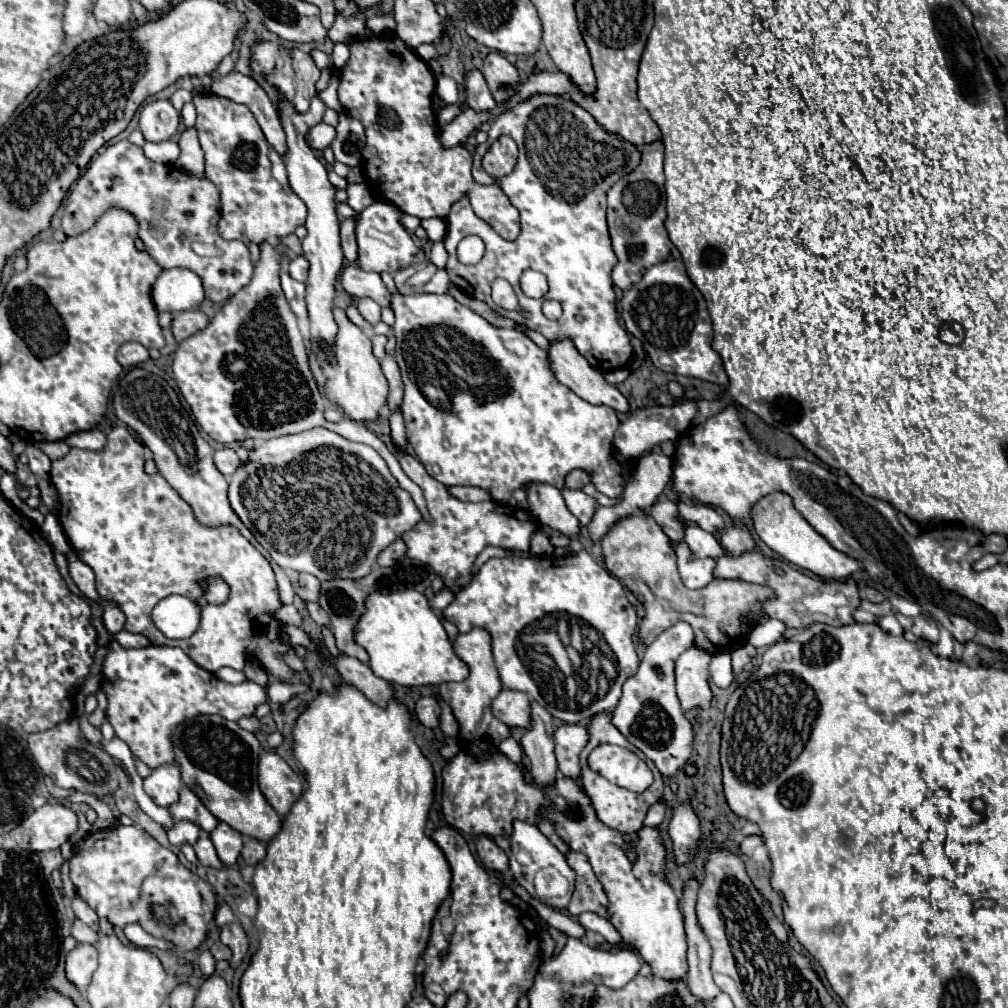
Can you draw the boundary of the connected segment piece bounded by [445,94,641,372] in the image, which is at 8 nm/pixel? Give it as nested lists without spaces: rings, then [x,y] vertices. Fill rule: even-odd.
[[[539,94],[533,96],[521,104],[517,104],[515,108],[503,112],[501,116],[497,116],[493,120],[493,126],[489,130],[489,140],[487,144],[493,144],[499,136],[507,134],[511,136],[517,146],[519,146],[519,164],[513,170],[508,179],[508,183],[499,183],[503,192],[507,192],[507,196],[511,198],[513,206],[521,212],[521,234],[517,238],[517,242],[507,242],[503,240],[495,230],[491,230],[491,226],[485,220],[479,220],[479,216],[475,216],[467,196],[463,196],[459,202],[453,204],[449,216],[447,216],[447,236],[445,236],[445,248],[449,252],[449,262],[447,262],[447,272],[451,276],[451,282],[461,288],[465,294],[487,302],[495,312],[499,312],[501,316],[507,316],[519,324],[525,324],[537,332],[541,332],[545,338],[549,340],[557,340],[557,338],[571,338],[573,344],[577,346],[577,350],[589,360],[589,364],[601,372],[607,370],[615,370],[615,368],[625,368],[631,358],[633,358],[633,348],[629,344],[629,334],[621,328],[619,320],[617,320],[617,308],[615,308],[615,290],[613,290],[613,282],[611,282],[611,270],[617,264],[617,258],[613,254],[611,248],[611,240],[609,240],[609,232],[607,232],[607,222],[605,222],[605,192],[627,172],[635,170],[639,160],[641,160],[641,152],[637,150],[635,144],[619,140],[617,138],[617,146],[615,140],[607,142],[597,142],[591,138],[591,134],[601,134],[601,126],[595,124],[593,116],[583,110],[579,104],[571,102],[571,100],[563,100],[561,96],[549,96],[549,94]],[[469,234],[477,234],[483,238],[485,242],[485,256],[481,258],[481,262],[477,262],[475,266],[465,266],[457,260],[455,248],[459,244],[461,238],[469,236]],[[533,268],[539,270],[547,276],[549,282],[549,292],[541,298],[541,300],[533,300],[527,298],[525,294],[521,294],[519,288],[519,278],[521,272]],[[495,278],[505,278],[511,282],[517,298],[519,298],[519,306],[523,312],[527,312],[529,316],[523,316],[521,312],[509,312],[503,308],[497,308],[491,300],[491,282]],[[547,298],[553,298],[557,302],[561,302],[563,306],[563,316],[559,320],[547,320],[545,314],[541,312],[541,306]],[[575,316],[583,316],[583,320],[579,322]]]

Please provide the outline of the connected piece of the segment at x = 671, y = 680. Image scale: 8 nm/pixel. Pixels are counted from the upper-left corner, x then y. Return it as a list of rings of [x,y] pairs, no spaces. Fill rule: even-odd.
[[[677,622],[647,646],[635,676],[623,684],[623,696],[613,710],[613,724],[635,744],[649,760],[655,762],[661,776],[671,778],[687,762],[693,746],[693,728],[683,716],[675,694],[675,660],[695,644],[695,634],[687,622]]]

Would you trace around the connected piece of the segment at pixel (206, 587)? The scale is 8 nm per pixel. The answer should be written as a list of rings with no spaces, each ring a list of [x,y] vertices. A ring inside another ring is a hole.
[[[207,576],[201,580],[203,596],[199,604],[225,604],[227,596],[231,594],[231,588],[227,588],[227,582],[221,576]]]

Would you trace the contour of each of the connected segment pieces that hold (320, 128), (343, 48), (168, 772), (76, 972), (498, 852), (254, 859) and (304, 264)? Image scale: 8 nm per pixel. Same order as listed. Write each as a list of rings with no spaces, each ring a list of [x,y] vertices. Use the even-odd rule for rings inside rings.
[[[319,122],[315,124],[309,132],[307,132],[307,144],[311,148],[317,148],[317,150],[323,150],[327,148],[335,138],[335,128],[325,124],[325,122]]]
[[[335,44],[335,48],[333,48],[333,54],[331,54],[331,60],[333,60],[333,64],[335,64],[335,66],[341,70],[341,68],[345,66],[347,58],[349,58],[349,48],[347,48],[347,44]]]
[[[163,764],[151,770],[151,774],[143,780],[145,792],[153,798],[157,806],[167,808],[177,802],[181,788],[181,772],[175,764]]]
[[[79,944],[67,954],[67,978],[81,990],[87,990],[87,984],[91,984],[91,976],[97,968],[97,950],[89,944]]]
[[[479,836],[475,840],[475,848],[479,854],[479,860],[483,862],[485,868],[495,870],[495,872],[505,872],[509,870],[509,858],[507,854],[493,842],[489,836]]]
[[[245,838],[241,856],[243,856],[245,864],[255,866],[255,864],[257,864],[257,862],[261,862],[261,860],[263,860],[263,856],[265,856],[265,844],[263,844],[263,842],[259,842],[259,840],[255,840],[255,838]]]
[[[297,256],[289,262],[289,274],[299,282],[307,280],[307,268],[309,268],[309,260],[305,256]]]

